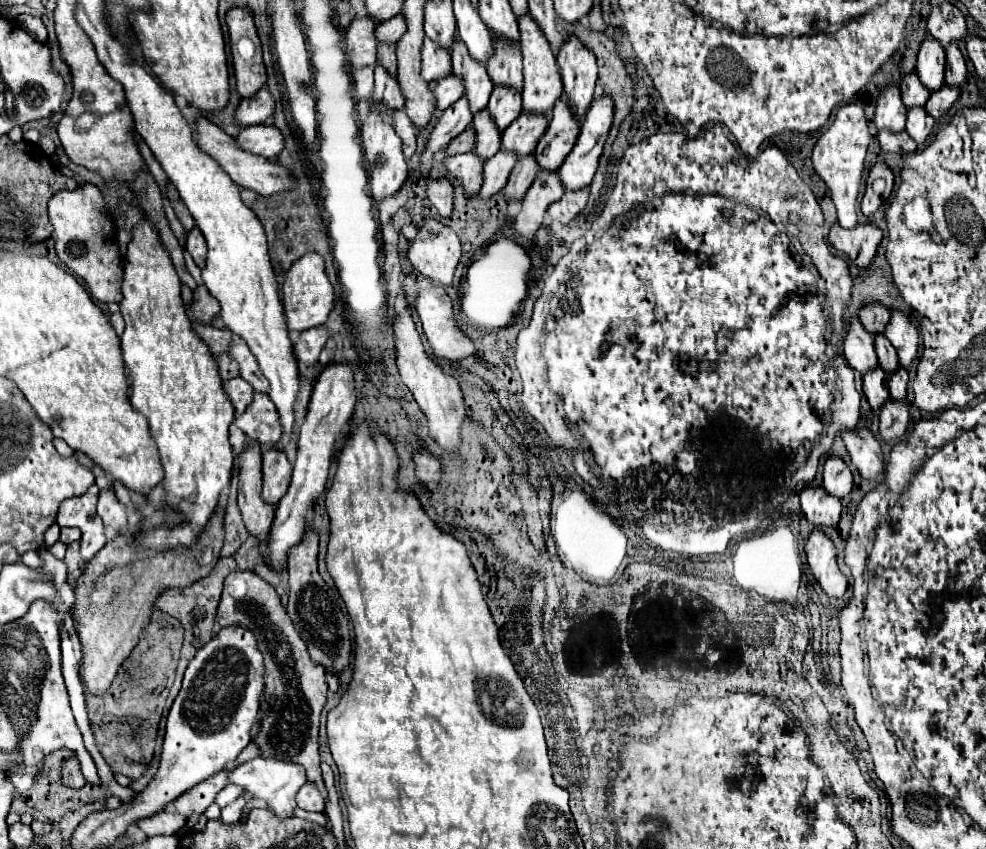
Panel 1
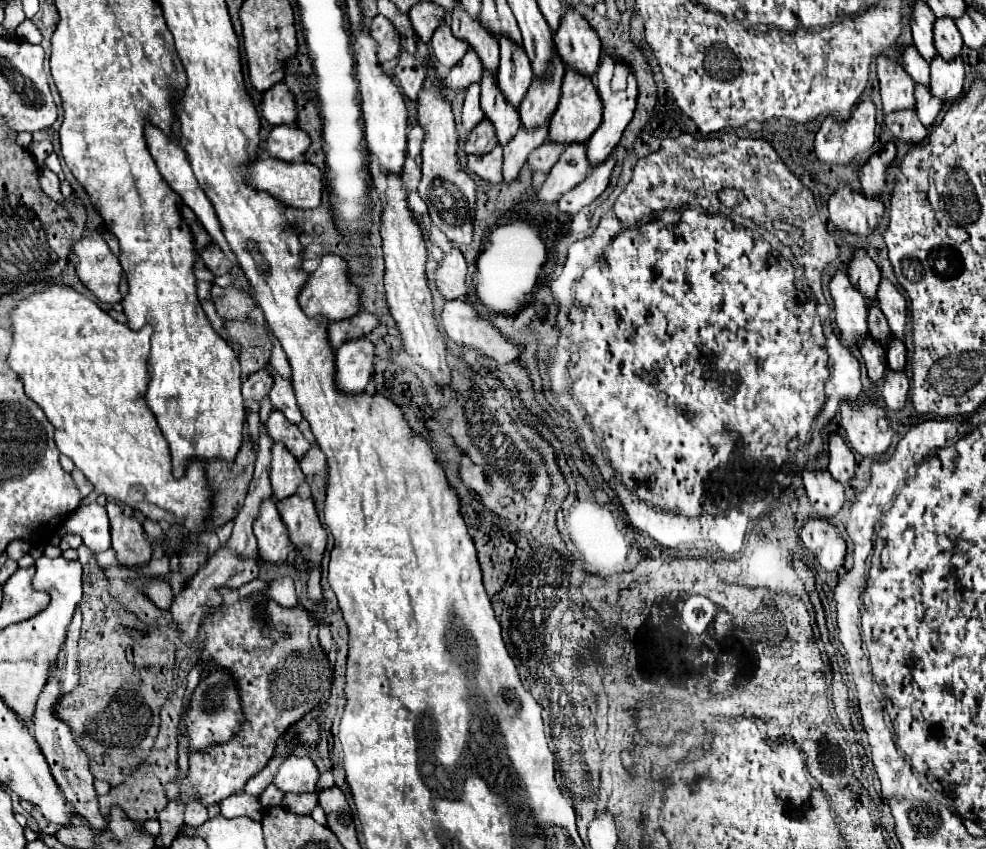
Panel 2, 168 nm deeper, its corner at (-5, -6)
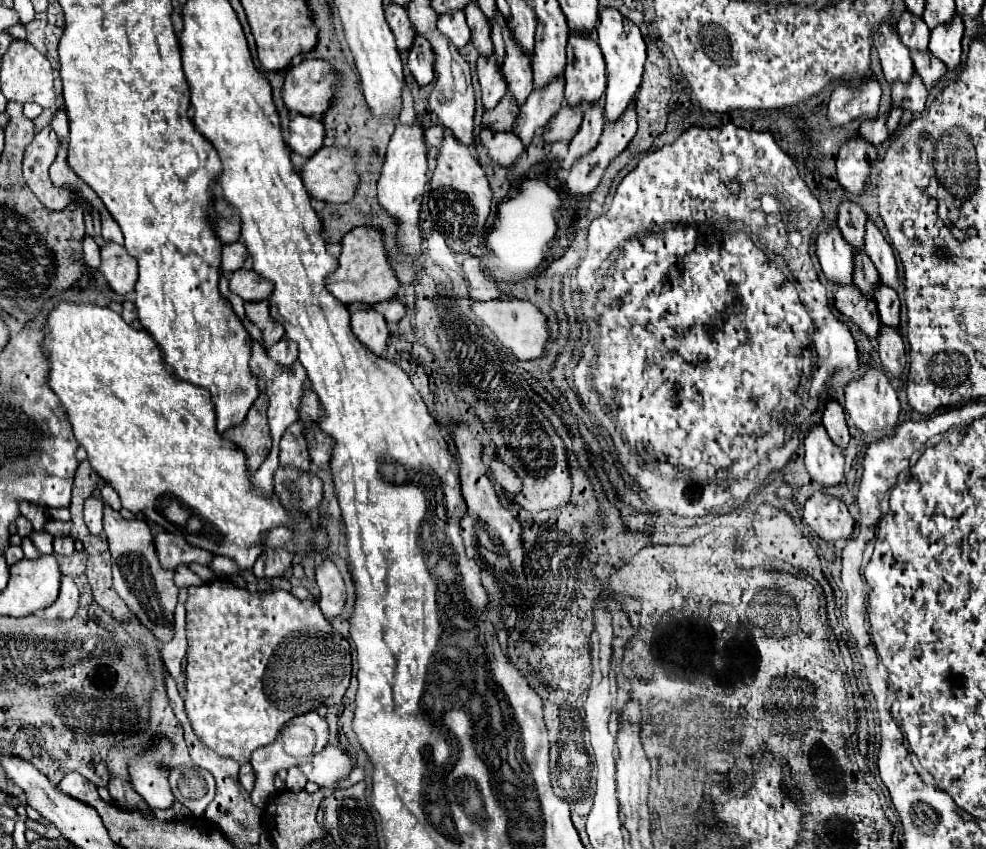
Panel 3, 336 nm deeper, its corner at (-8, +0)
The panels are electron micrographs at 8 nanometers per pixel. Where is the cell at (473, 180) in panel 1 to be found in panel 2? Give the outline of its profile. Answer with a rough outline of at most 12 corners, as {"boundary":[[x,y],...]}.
{"boundary":[[502,149],[468,155],[468,169],[488,183],[502,181]]}

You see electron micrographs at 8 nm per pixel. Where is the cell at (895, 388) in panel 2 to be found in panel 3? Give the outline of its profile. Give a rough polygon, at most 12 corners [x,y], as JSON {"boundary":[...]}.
{"boundary":[[881,325],[877,343],[885,371],[901,377],[905,345],[895,327]]}

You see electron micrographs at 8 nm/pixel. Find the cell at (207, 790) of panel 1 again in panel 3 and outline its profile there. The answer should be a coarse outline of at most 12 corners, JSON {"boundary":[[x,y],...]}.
{"boundary":[[189,587],[185,711],[249,763],[337,705],[351,647],[319,605]]}

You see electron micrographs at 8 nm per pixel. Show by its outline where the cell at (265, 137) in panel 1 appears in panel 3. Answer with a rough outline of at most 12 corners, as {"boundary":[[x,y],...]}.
{"boundary":[[295,115],[287,145],[293,153],[313,157],[323,147],[323,121]]}

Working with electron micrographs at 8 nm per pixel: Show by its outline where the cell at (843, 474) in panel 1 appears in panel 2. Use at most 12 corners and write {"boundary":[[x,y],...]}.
{"boundary":[[830,437],[832,477],[846,485],[854,477],[856,461],[842,437]]}

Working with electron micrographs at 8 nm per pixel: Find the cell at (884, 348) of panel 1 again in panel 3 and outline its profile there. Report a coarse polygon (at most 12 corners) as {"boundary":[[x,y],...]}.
{"boundary":[[865,251],[853,253],[853,283],[873,295],[879,273]]}

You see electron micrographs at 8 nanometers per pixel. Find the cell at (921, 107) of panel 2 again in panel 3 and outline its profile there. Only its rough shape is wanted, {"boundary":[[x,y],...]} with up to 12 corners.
{"boundary":[[911,51],[915,71],[931,89],[947,67],[931,51]]}

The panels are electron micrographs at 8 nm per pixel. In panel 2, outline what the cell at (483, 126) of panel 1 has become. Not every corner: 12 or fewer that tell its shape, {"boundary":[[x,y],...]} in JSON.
{"boundary":[[480,79],[480,107],[500,147],[516,135],[518,111],[490,79]]}

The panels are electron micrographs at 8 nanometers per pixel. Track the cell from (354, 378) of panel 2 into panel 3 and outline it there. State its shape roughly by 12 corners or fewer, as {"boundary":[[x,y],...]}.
{"boundary":[[371,305],[351,313],[357,339],[385,355],[389,329]]}

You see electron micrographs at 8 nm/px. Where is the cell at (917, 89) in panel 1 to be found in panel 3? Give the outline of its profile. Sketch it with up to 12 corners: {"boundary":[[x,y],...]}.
{"boundary":[[903,11],[897,21],[909,49],[927,51],[929,27],[923,17]]}

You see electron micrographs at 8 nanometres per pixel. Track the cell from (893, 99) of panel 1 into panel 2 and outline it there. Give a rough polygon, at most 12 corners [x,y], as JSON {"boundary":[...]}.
{"boundary":[[878,59],[884,115],[914,109],[914,81],[900,63]]}

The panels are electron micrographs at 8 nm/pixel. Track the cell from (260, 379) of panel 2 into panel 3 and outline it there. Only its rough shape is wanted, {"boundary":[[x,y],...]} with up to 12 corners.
{"boundary":[[283,337],[267,355],[277,363],[291,365],[297,359],[297,345]]}

